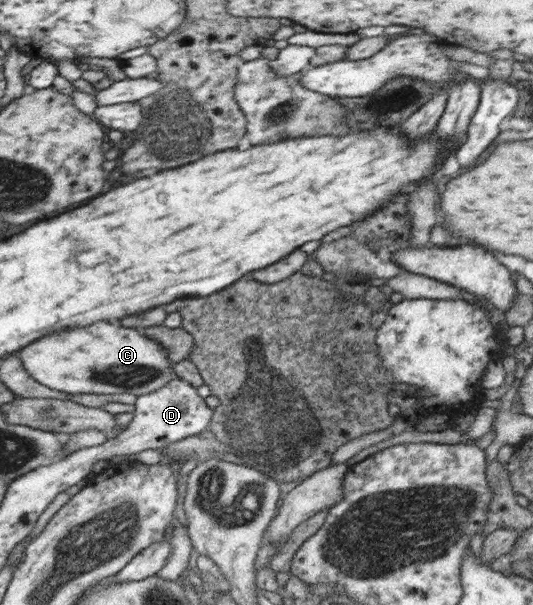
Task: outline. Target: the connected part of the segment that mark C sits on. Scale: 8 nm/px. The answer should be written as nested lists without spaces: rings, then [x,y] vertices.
[[[97,322],[87,328],[73,328],[45,336],[19,352],[23,368],[46,388],[69,394],[142,394],[163,389],[173,378],[167,350],[149,340],[140,330],[117,328],[109,322]]]

